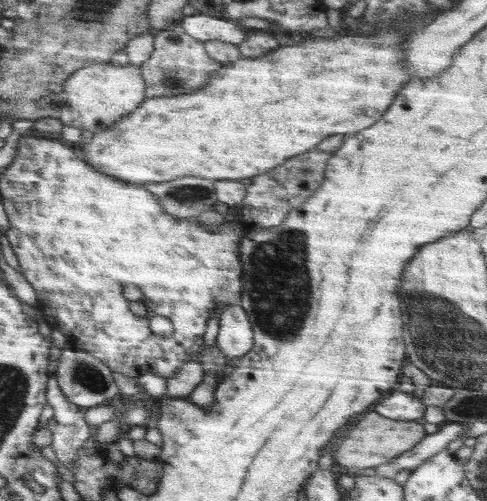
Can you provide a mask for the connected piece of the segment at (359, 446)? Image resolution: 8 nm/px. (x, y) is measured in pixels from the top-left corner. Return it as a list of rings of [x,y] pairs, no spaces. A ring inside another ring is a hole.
[[[369,412],[363,419],[358,418],[351,428],[341,435],[347,435],[343,441],[337,443],[337,449],[333,453],[333,459],[337,461],[336,467],[348,474],[361,474],[362,469],[376,468],[378,465],[387,463],[393,458],[405,453],[426,436],[423,425],[417,421],[392,420],[377,412]]]

